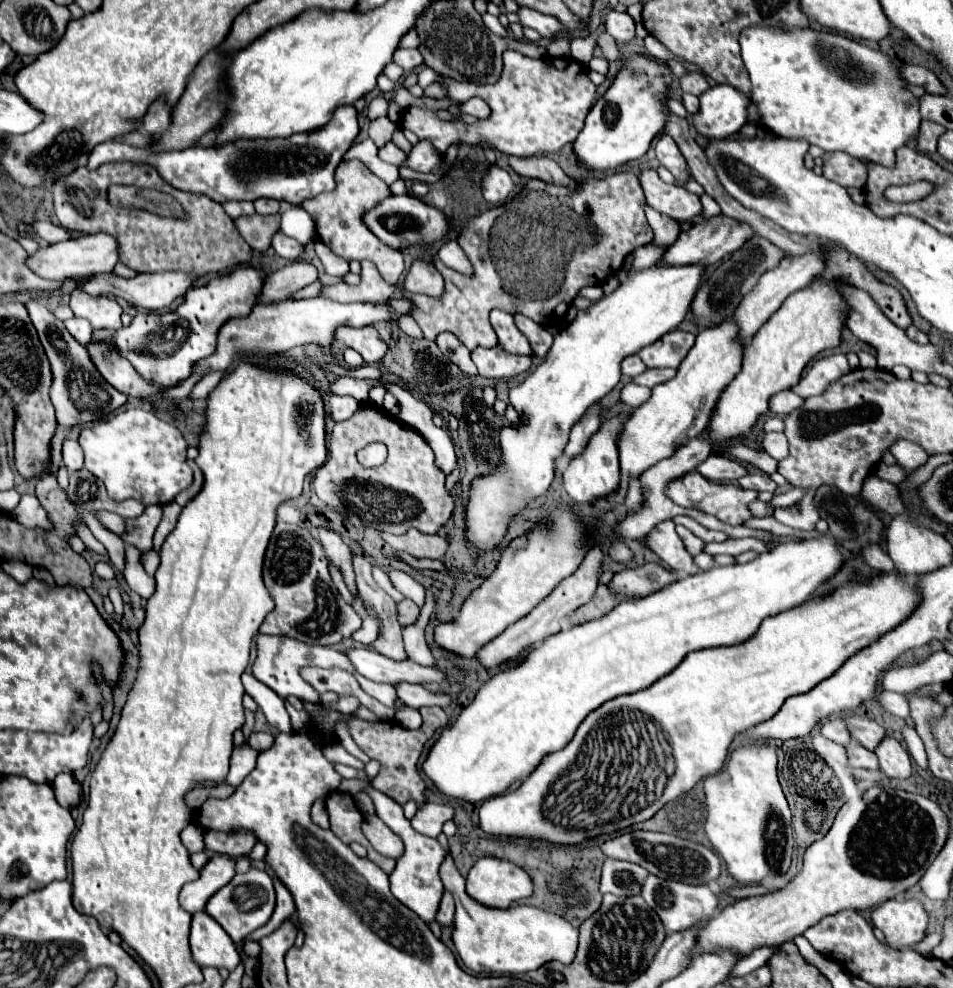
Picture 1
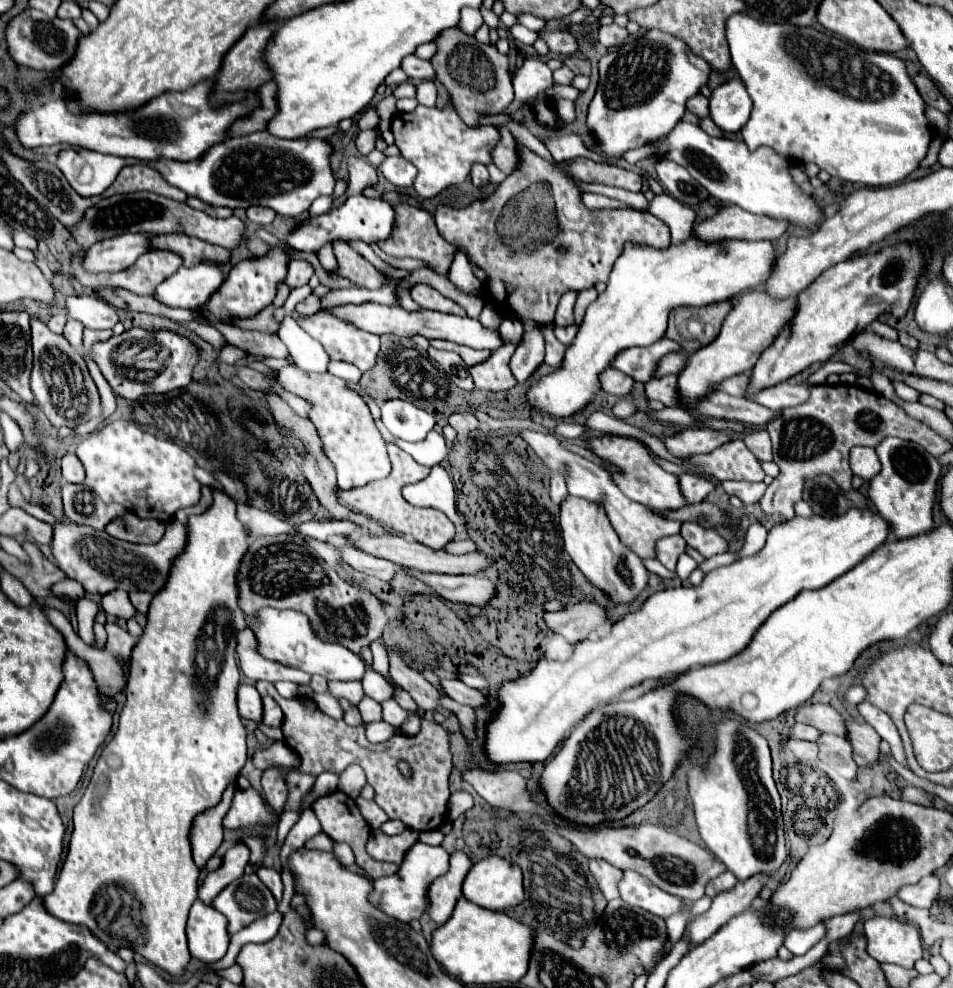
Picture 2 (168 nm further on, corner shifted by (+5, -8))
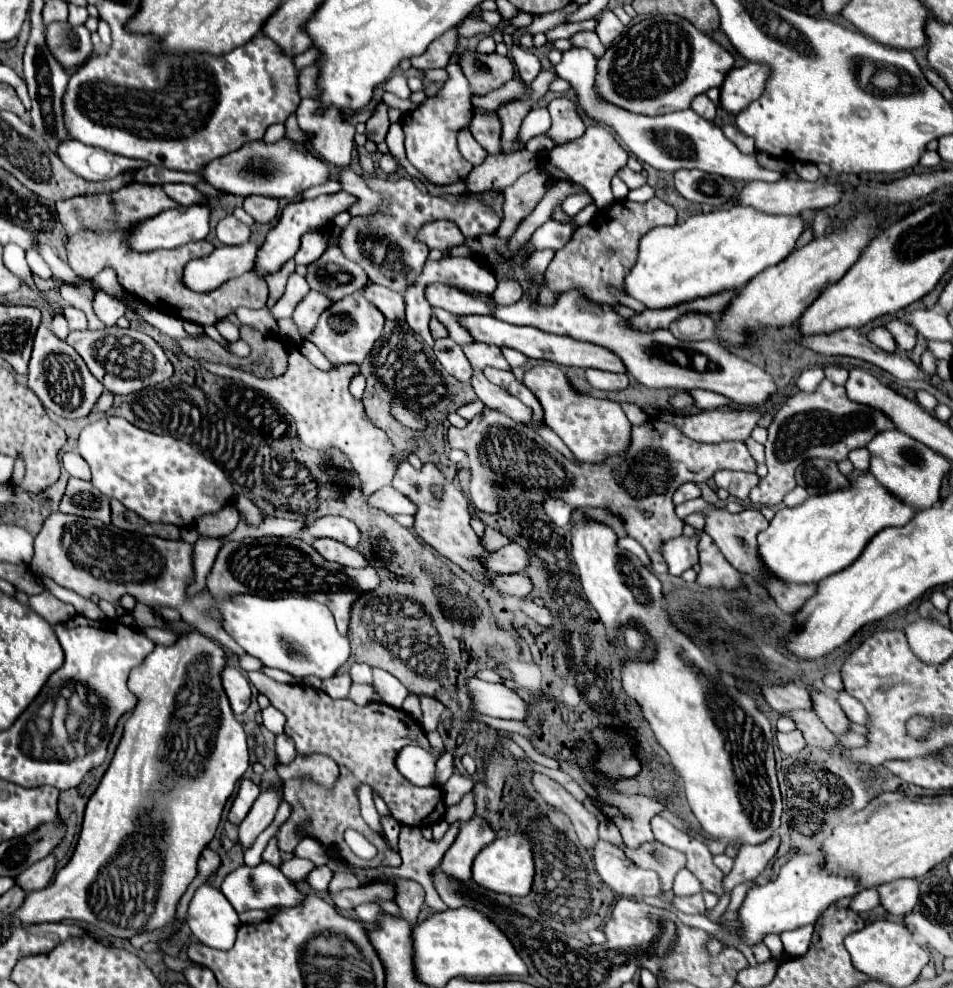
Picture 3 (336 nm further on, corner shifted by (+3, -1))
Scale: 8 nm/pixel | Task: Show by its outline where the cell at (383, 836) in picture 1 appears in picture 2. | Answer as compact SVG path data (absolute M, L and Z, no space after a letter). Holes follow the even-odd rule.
M372 829L366 843L366 851L376 861L400 863L408 847L412 847L418 837L420 833L412 829L404 829L400 835L386 835L382 829Z

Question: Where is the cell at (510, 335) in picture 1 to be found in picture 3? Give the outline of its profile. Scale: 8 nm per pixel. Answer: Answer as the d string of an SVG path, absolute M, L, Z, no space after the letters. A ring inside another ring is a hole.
M502 348L502 354L506 358L506 362L512 366L512 368L518 368L518 366L524 366L528 362L528 358L518 352L518 350L512 350L512 348Z

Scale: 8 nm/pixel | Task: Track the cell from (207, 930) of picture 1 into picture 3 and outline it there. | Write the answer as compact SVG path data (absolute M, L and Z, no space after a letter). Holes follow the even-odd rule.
M208 884L196 890L188 906L186 922L202 944L218 950L228 950L234 944L236 930L240 926L238 912L226 896Z

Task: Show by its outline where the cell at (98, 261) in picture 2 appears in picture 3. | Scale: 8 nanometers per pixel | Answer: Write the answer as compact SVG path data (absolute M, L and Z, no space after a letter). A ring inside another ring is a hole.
M192 204L192 206L178 206L172 210L166 210L150 220L144 220L130 236L130 246L136 252L148 252L158 248L180 248L188 242L204 240L210 230L210 204Z

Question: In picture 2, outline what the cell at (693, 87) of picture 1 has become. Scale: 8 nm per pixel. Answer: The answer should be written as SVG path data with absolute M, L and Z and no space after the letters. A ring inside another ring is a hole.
M696 93L692 99L688 99L686 103L688 111L694 113L696 117L706 117L708 115L708 99L702 93Z

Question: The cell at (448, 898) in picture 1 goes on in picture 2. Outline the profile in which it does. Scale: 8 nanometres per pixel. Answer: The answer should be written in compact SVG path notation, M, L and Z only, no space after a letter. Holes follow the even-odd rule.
M454 851L450 855L448 873L438 877L432 883L432 887L428 891L428 897L430 897L428 915L436 925L444 925L450 919L454 905L456 905L458 897L462 895L462 881L470 867L472 867L472 863L470 863L468 855L462 851Z

